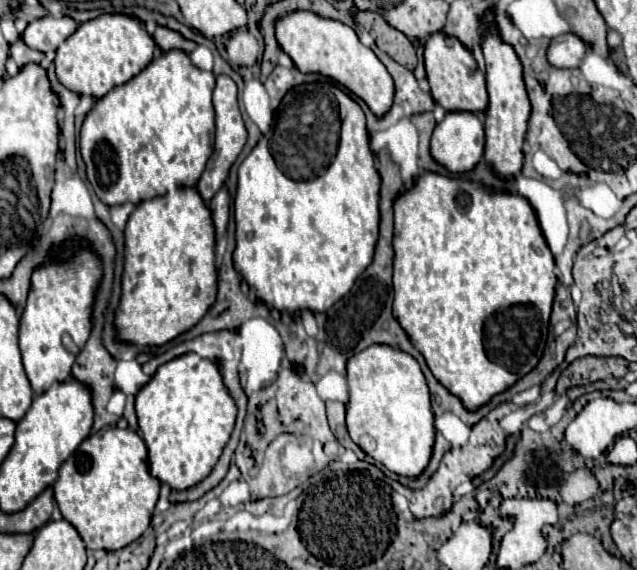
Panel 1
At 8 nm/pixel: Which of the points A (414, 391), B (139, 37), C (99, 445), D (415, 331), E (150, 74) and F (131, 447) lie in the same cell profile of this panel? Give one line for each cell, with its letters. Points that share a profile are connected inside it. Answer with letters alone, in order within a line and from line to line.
A
B
C F
D
E

